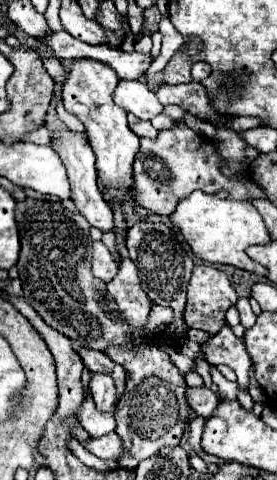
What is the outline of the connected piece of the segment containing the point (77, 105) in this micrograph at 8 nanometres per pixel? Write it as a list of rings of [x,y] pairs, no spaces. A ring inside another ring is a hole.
[[[88,58],[76,60],[68,74],[68,80],[64,82],[62,100],[64,100],[64,108],[84,124],[90,146],[96,154],[98,180],[104,192],[108,194],[110,208],[114,212],[114,234],[116,234],[116,254],[118,254],[118,242],[126,240],[126,232],[128,232],[128,226],[124,220],[124,200],[134,184],[132,164],[140,148],[140,138],[128,128],[126,110],[118,108],[112,100],[116,86],[118,86],[118,76],[110,66]]]

